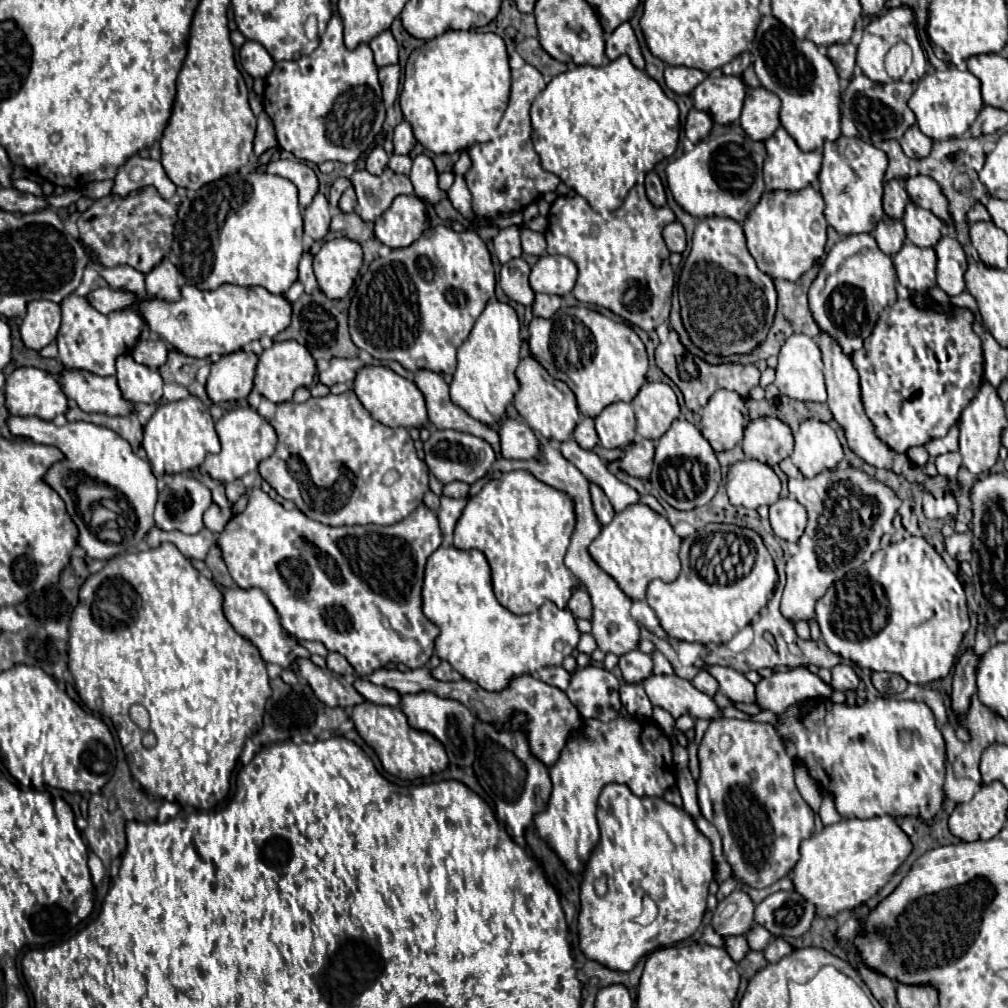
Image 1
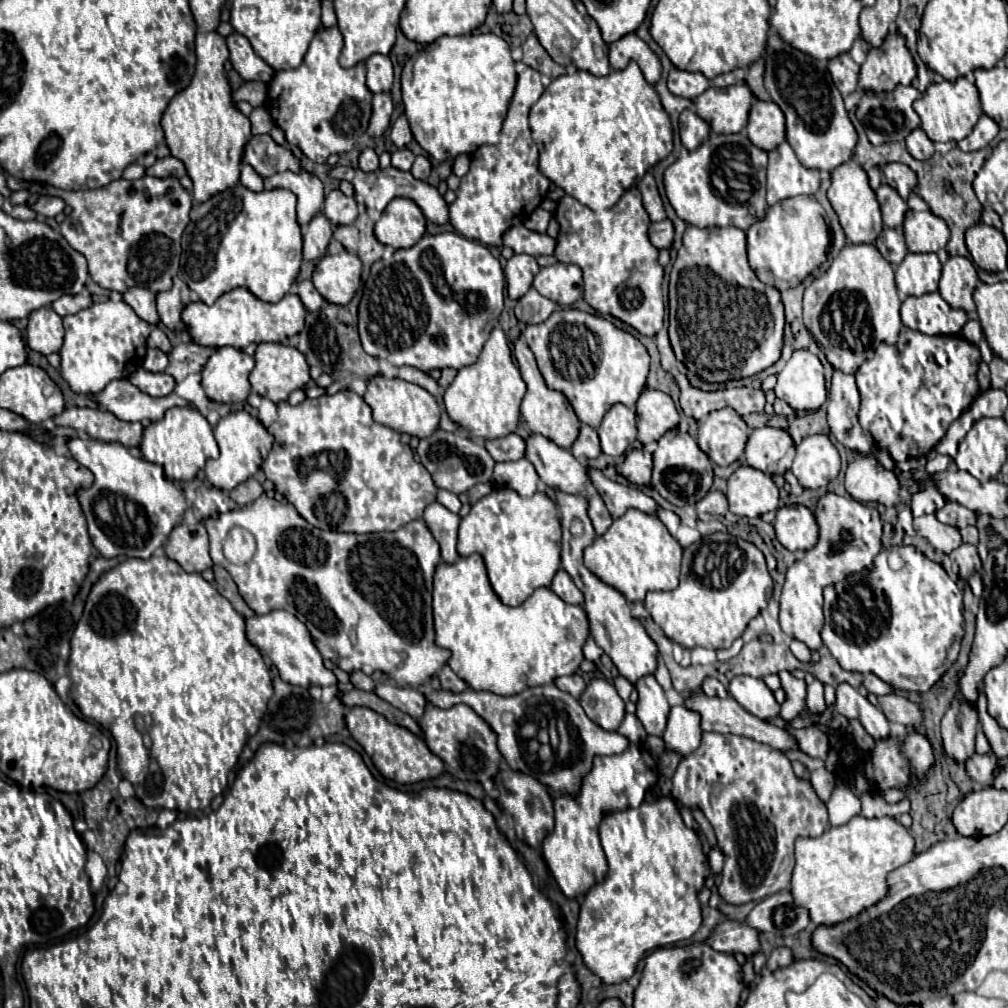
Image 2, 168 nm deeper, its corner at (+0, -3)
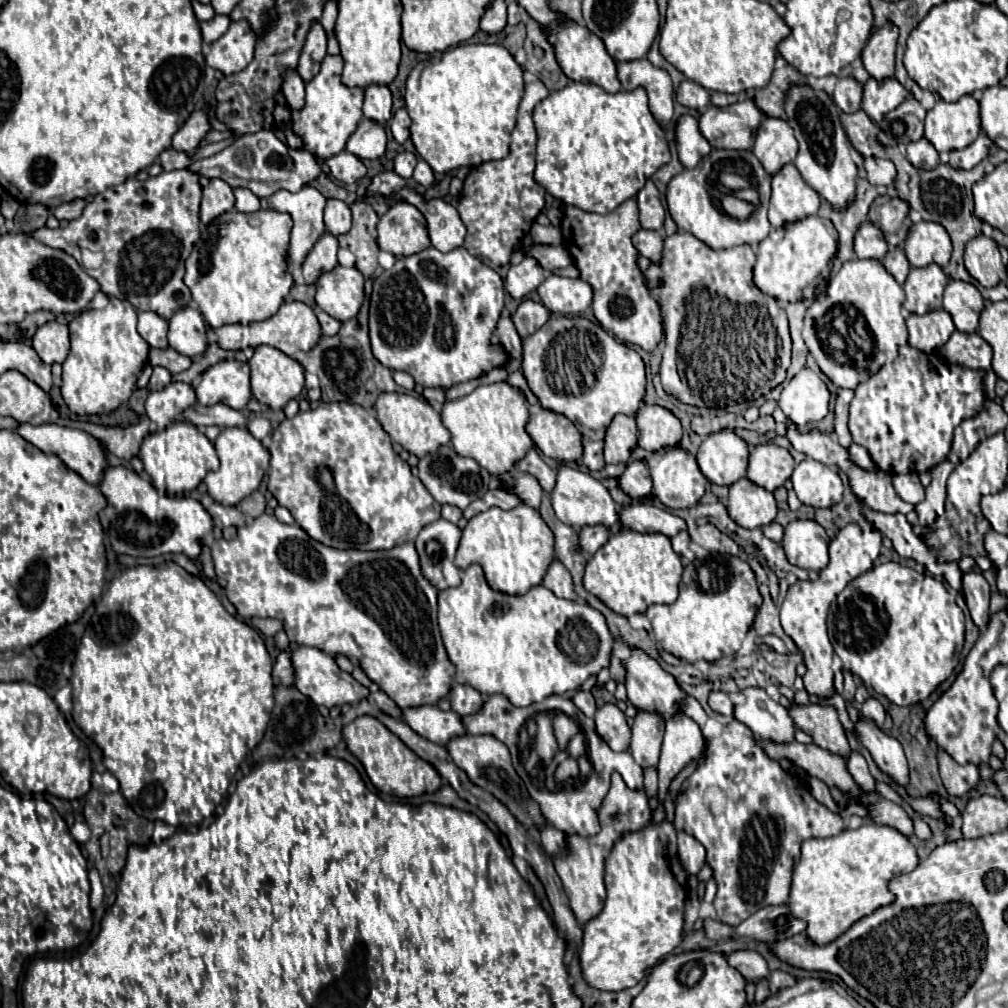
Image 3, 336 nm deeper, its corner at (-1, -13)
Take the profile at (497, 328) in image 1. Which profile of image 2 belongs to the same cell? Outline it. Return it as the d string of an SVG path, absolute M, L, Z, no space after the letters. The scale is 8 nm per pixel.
M493 329L477 363L459 369L453 383L443 395L443 405L449 419L475 441L499 439L515 433L519 425L519 405L525 395L525 383L519 369L511 361L509 337L503 329Z

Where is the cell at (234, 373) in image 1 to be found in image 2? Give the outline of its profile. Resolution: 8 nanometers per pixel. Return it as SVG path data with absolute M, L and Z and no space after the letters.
M219 347L201 371L205 395L217 403L245 401L251 391L247 377L253 367L255 361L247 353L233 347Z

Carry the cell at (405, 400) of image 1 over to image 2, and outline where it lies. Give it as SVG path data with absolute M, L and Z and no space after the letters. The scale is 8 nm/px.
M373 377L367 383L365 401L373 409L373 419L397 433L407 433L411 437L429 437L439 429L441 419L441 407L435 401L435 397L425 391L423 387L417 387L413 383L407 383L403 379L387 379L387 377Z

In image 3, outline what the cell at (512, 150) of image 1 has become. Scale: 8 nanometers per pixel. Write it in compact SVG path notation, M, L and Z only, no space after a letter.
M534 81L534 83L526 83L524 87L524 95L522 95L522 101L520 101L520 107L518 107L518 121L516 121L516 127L512 131L512 145L510 145L510 153L508 157L500 159L500 161L486 161L478 167L474 167L468 177L464 179L464 189L460 193L460 203L458 203L458 213L460 213L460 219L462 223L466 225L468 233L466 233L466 241L464 241L464 247L474 253L476 257L480 259L488 259L490 267L494 271L498 271L502 277L506 277L508 273L508 267L510 267L510 255L512 255L512 249L514 245L526 237L526 233L530 231L534 219L538 217L538 213L544 209L544 197L546 197L546 191L534 181L534 157L536 157L536 131L534 131L534 123L532 123L532 111L536 107L536 103L540 103L542 99L548 97L548 89L544 87L542 81Z

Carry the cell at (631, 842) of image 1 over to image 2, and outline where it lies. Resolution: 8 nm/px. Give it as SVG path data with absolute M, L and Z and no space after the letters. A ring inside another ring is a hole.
M671 797L605 817L599 835L609 873L605 881L589 889L581 903L577 949L583 963L603 983L621 983L635 973L645 953L689 939L699 929L701 907L697 893L705 885L709 865L697 833L685 827ZM653 817L659 821L645 821Z

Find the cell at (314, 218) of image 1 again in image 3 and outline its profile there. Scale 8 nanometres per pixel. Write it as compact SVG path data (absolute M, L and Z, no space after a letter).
M328 231L314 243L314 249L310 249L304 265L302 265L302 273L304 273L304 281L306 283L314 283L322 273L330 271L336 267L336 251L338 251L338 241L334 235L330 235Z

